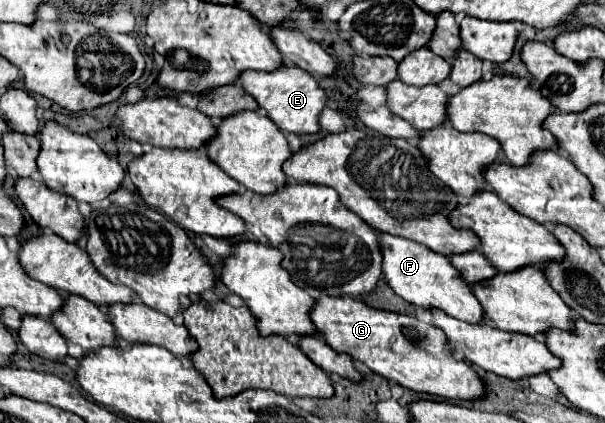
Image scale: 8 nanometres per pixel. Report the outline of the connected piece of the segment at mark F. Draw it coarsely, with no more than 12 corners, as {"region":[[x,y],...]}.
{"region":[[379,232],[383,274],[403,300],[481,324],[451,260]]}

